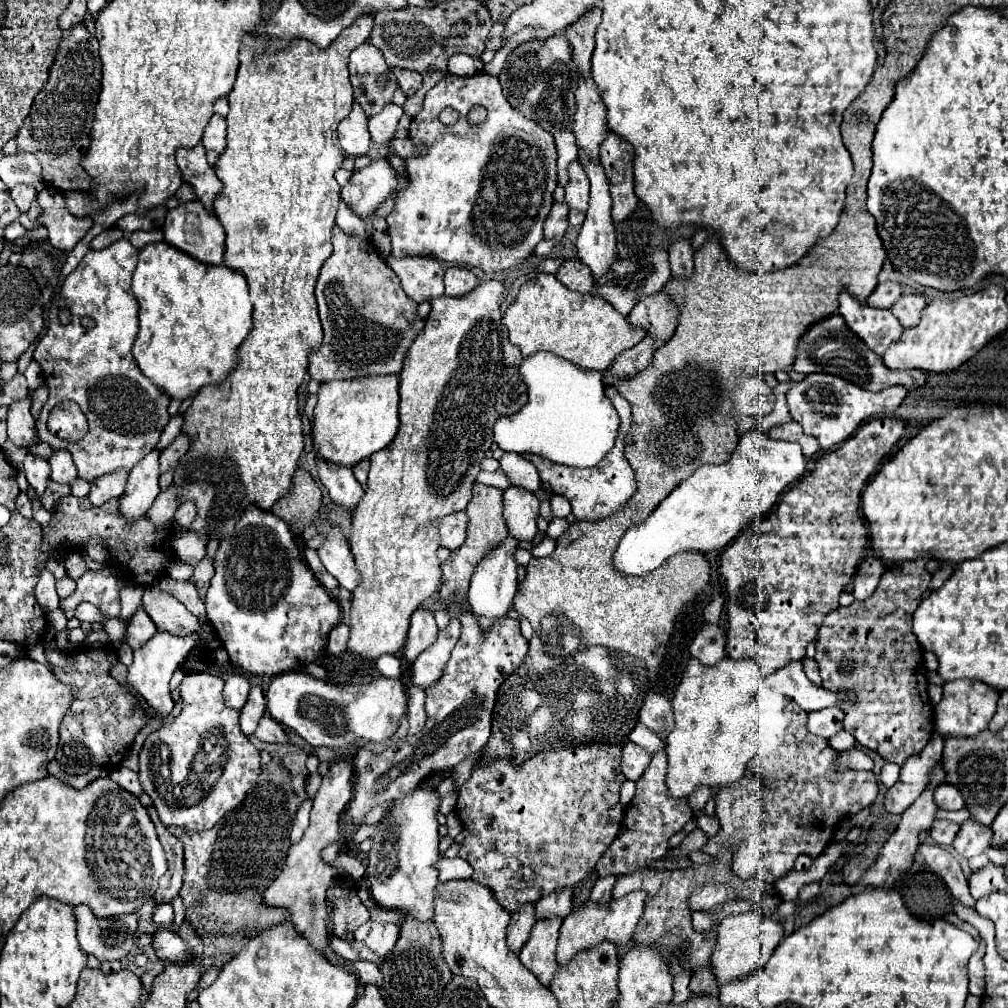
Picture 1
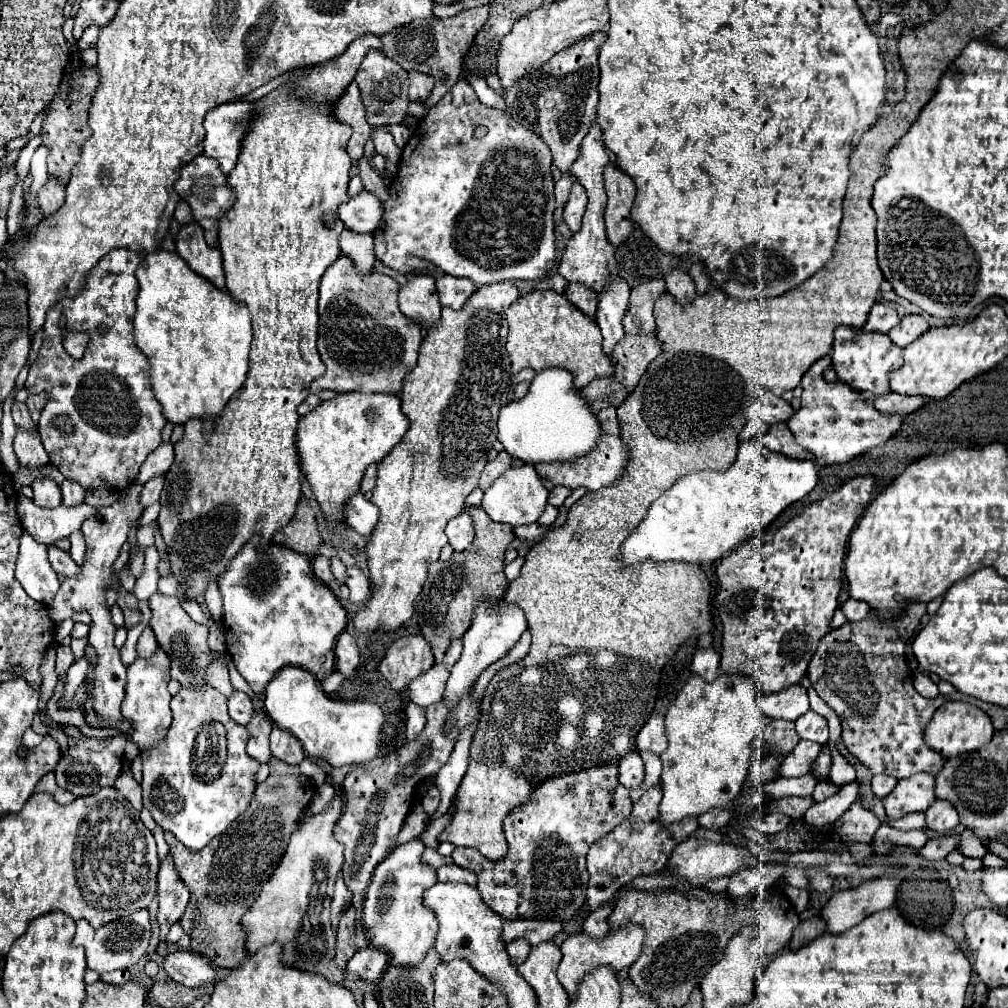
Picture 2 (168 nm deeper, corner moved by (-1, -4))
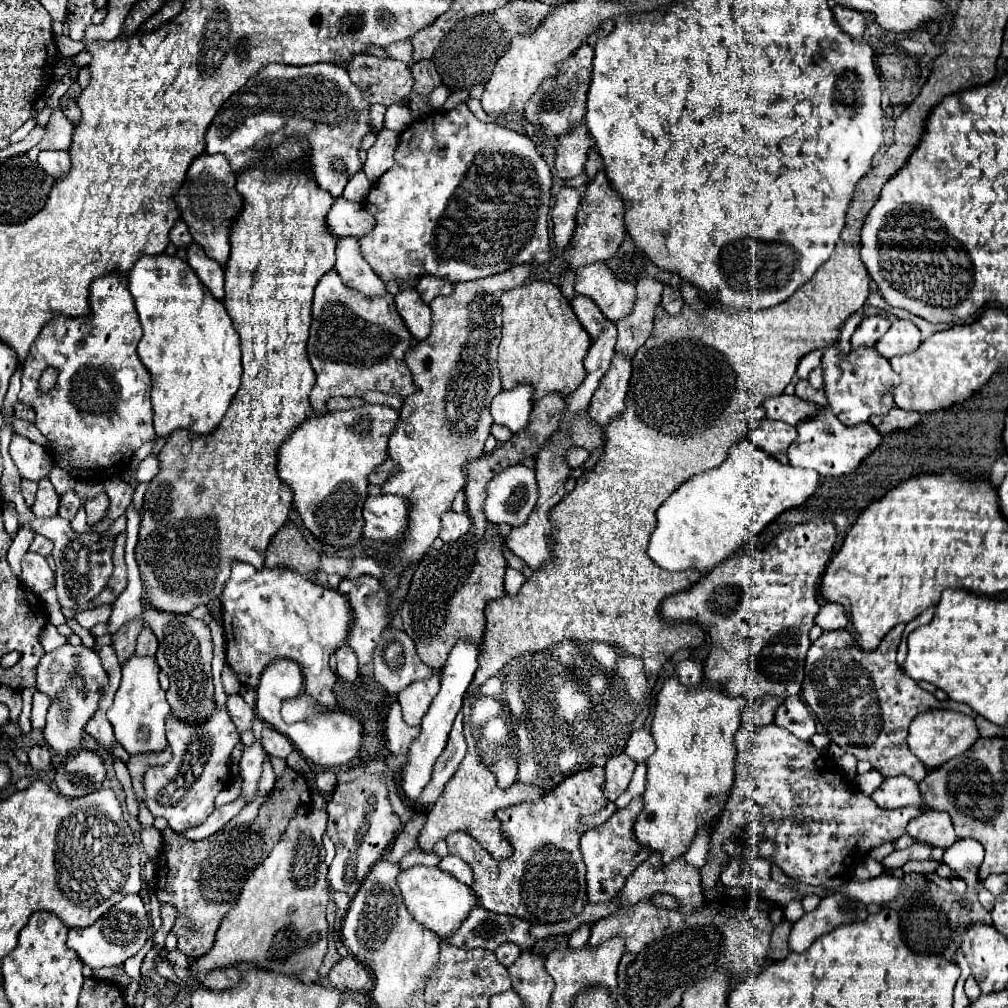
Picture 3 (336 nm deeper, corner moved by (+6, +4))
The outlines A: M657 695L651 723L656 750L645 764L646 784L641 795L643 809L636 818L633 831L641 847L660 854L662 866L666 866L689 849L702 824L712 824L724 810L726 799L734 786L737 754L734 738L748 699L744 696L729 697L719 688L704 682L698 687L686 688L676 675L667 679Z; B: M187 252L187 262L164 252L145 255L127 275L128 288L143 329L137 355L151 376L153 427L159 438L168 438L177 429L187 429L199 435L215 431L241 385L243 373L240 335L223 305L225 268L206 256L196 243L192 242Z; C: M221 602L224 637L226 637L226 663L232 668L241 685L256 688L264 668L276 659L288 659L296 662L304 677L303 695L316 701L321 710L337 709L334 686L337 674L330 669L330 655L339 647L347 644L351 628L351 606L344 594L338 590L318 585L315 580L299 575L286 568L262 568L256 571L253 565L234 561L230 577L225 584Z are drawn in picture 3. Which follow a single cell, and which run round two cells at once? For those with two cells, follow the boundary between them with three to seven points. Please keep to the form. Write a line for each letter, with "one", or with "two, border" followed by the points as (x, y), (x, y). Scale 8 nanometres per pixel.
A: one
B: two, border (186, 262), (207, 290), (222, 302)
C: one

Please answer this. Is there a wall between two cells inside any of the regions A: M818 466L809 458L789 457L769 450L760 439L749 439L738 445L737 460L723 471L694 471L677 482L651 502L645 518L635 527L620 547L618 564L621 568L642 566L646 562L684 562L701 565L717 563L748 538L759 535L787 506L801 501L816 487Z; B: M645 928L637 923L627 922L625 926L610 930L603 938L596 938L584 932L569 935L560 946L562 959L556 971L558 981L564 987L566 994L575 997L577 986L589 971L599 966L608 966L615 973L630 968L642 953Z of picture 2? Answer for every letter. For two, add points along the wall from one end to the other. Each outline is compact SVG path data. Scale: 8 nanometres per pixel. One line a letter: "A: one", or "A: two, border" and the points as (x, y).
A: one
B: one

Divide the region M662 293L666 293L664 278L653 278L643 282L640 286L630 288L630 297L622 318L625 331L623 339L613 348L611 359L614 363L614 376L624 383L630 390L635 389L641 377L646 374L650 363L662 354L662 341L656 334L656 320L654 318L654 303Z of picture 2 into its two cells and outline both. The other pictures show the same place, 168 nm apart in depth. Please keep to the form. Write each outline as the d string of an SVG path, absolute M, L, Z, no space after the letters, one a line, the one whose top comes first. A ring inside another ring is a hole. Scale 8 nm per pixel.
M664 278L648 279L640 286L630 288L627 310L625 310L625 316L622 318L622 325L626 334L656 332L654 303L662 293L666 293Z
M656 332L625 334L611 353L615 378L630 390L635 389L650 363L662 354L662 347Z

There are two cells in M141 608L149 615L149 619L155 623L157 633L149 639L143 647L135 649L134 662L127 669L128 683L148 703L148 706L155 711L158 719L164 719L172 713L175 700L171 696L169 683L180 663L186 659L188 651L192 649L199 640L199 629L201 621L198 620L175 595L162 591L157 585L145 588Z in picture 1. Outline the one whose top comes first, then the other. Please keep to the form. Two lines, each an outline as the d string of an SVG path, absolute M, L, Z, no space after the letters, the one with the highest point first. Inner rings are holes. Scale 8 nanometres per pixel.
M157 585L145 588L141 608L155 623L157 632L188 636L200 631L201 621L192 615L175 595L162 591Z
M157 632L143 647L133 651L134 662L127 668L127 682L132 685L138 695L145 699L148 706L155 711L158 719L164 719L172 713L176 701L171 696L169 683L175 671L180 667L180 663L186 659L188 651L196 645L198 640L198 633L176 636L168 634L168 632Z

